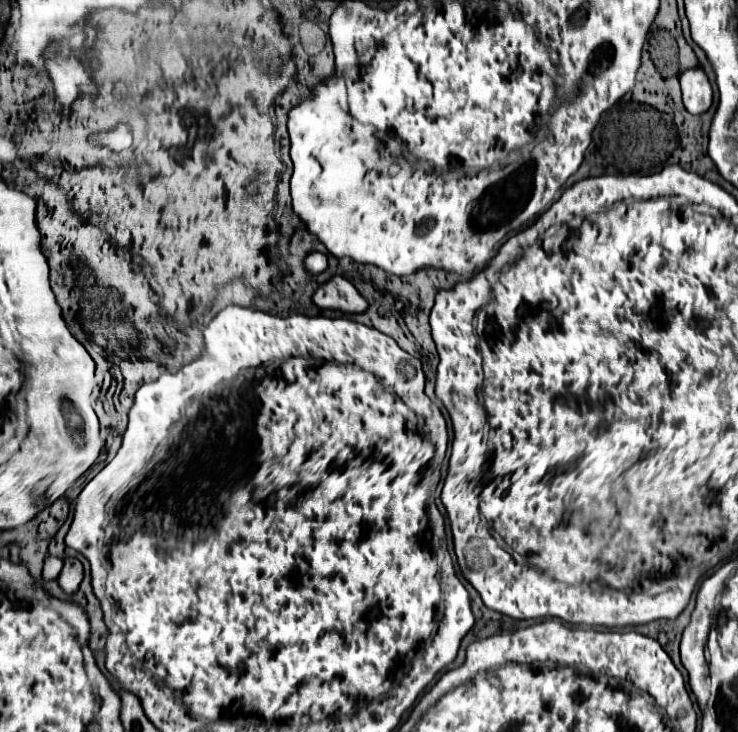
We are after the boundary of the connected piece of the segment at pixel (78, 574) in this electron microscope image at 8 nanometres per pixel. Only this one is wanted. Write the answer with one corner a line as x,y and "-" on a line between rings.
65,559
63,571
59,575
59,585
63,587
65,593
75,593
83,581
83,565
79,559

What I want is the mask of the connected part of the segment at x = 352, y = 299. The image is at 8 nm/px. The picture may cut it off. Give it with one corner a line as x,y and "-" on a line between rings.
337,275
329,283
321,285
315,291
313,301
321,309
339,309
343,313
365,313
369,307
367,299
363,299
363,295
357,293
355,285
341,275

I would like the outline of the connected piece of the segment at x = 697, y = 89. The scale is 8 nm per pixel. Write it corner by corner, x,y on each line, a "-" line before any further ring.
701,67
685,69
679,75
681,91
683,91
683,103
691,115
705,113
713,103
713,89
709,83
709,77

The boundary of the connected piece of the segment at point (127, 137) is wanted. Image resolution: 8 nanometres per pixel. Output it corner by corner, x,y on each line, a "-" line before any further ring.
117,125
113,131
101,131
101,133
91,135
91,143
109,147
111,151
123,151
123,149
131,147
133,137
131,137
129,125

